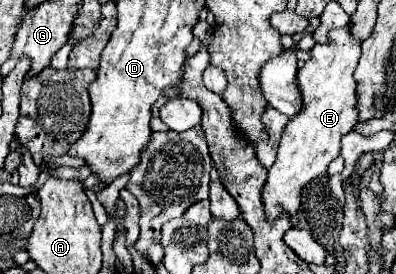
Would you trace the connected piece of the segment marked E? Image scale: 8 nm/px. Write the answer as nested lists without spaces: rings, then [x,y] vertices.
[[[349,27],[333,29],[329,33],[327,43],[315,45],[311,49],[311,61],[305,63],[297,71],[297,87],[301,91],[303,109],[295,117],[291,117],[287,121],[287,125],[283,129],[283,135],[281,135],[281,141],[279,141],[277,161],[269,169],[267,183],[265,183],[263,193],[261,193],[261,201],[263,201],[263,207],[265,207],[265,213],[267,213],[269,221],[279,219],[281,215],[289,215],[289,217],[295,215],[299,205],[301,205],[301,191],[303,191],[303,187],[313,177],[319,177],[321,173],[325,173],[329,163],[339,157],[339,153],[341,153],[341,137],[347,135],[355,127],[355,123],[357,123],[357,109],[353,107],[353,103],[357,103],[357,97],[355,97],[357,83],[353,79],[353,73],[355,73],[359,55],[361,55],[361,43],[357,39],[353,39]]]

